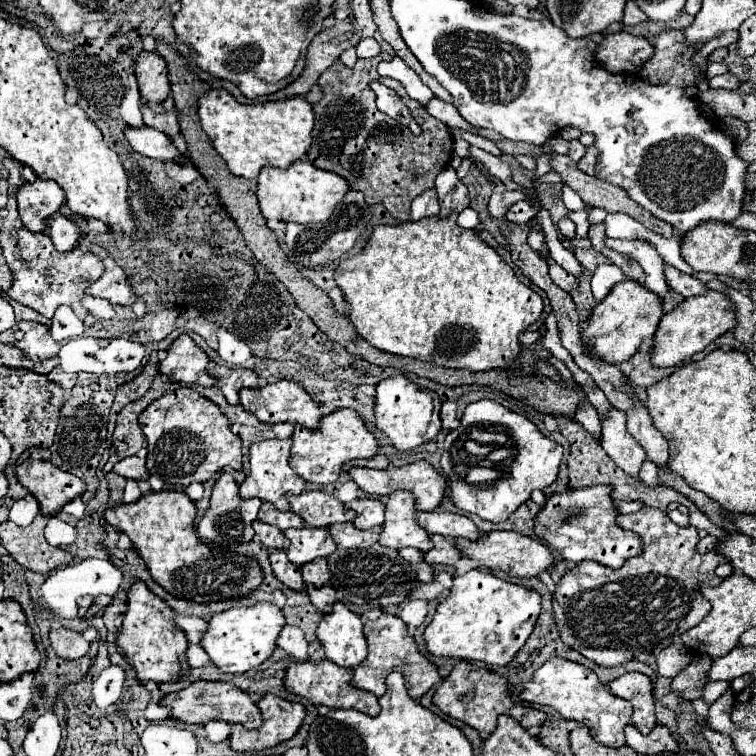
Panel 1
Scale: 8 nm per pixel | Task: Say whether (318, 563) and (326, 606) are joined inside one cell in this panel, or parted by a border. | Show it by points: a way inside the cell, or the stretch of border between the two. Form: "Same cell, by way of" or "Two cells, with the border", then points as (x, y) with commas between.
Two cells, with the border (307, 585), (313, 585), (317, 588), (320, 588), (321, 586), (328, 584)

